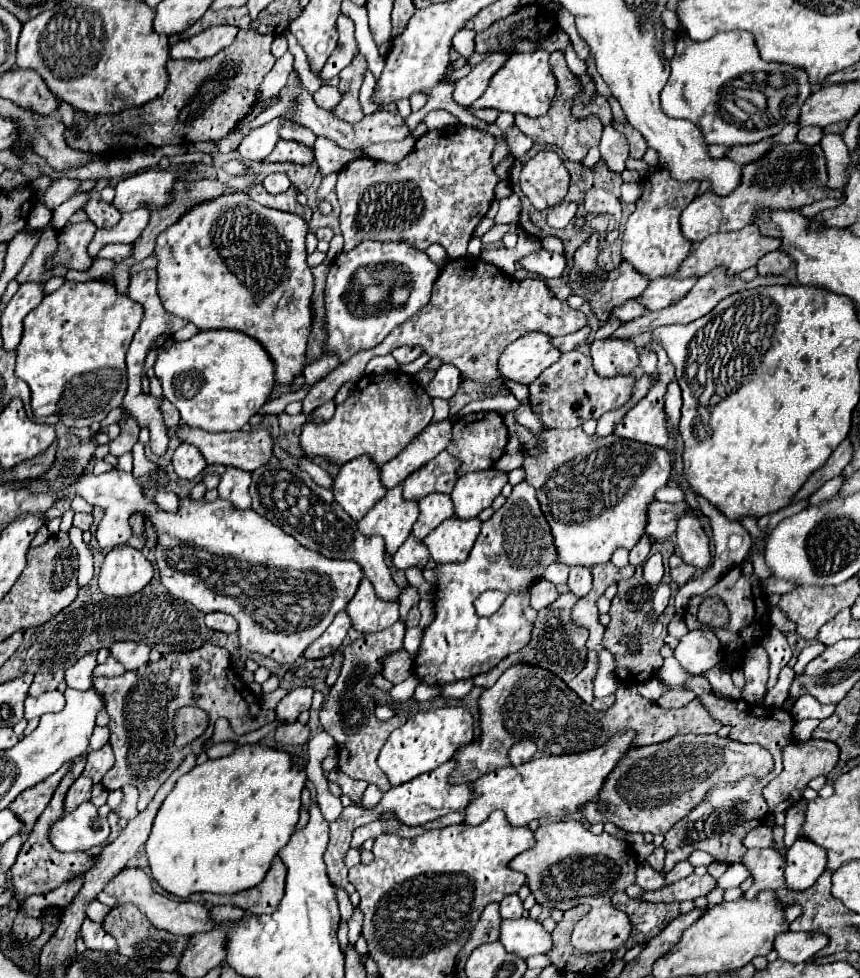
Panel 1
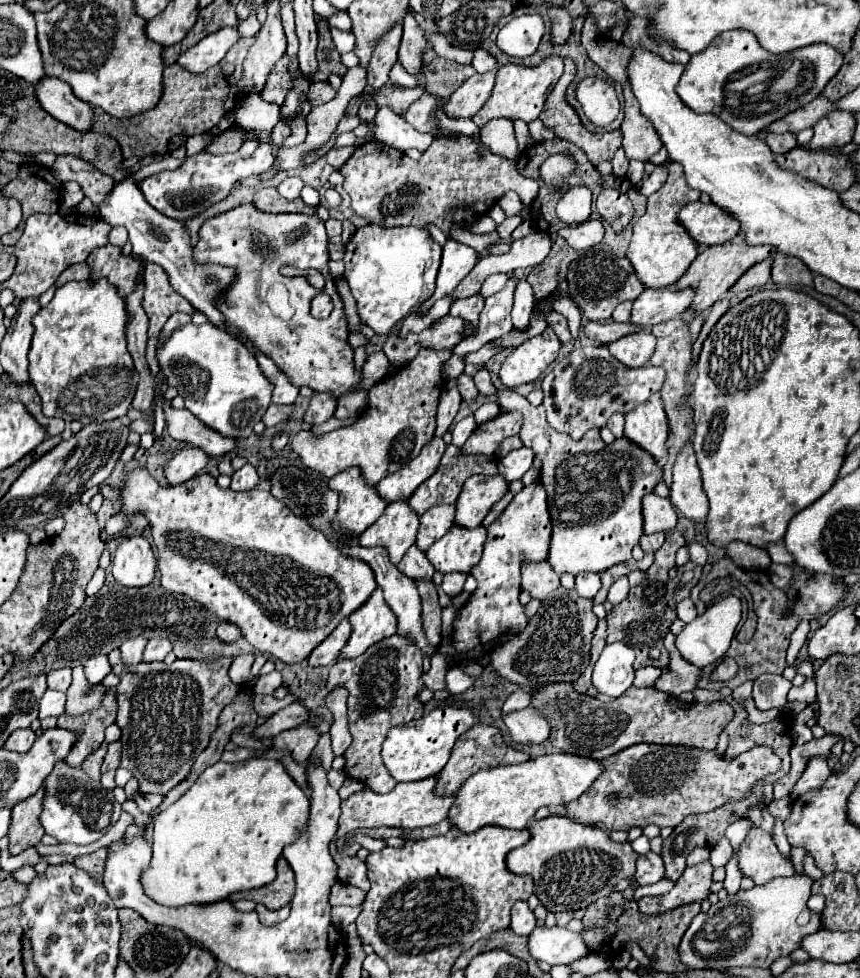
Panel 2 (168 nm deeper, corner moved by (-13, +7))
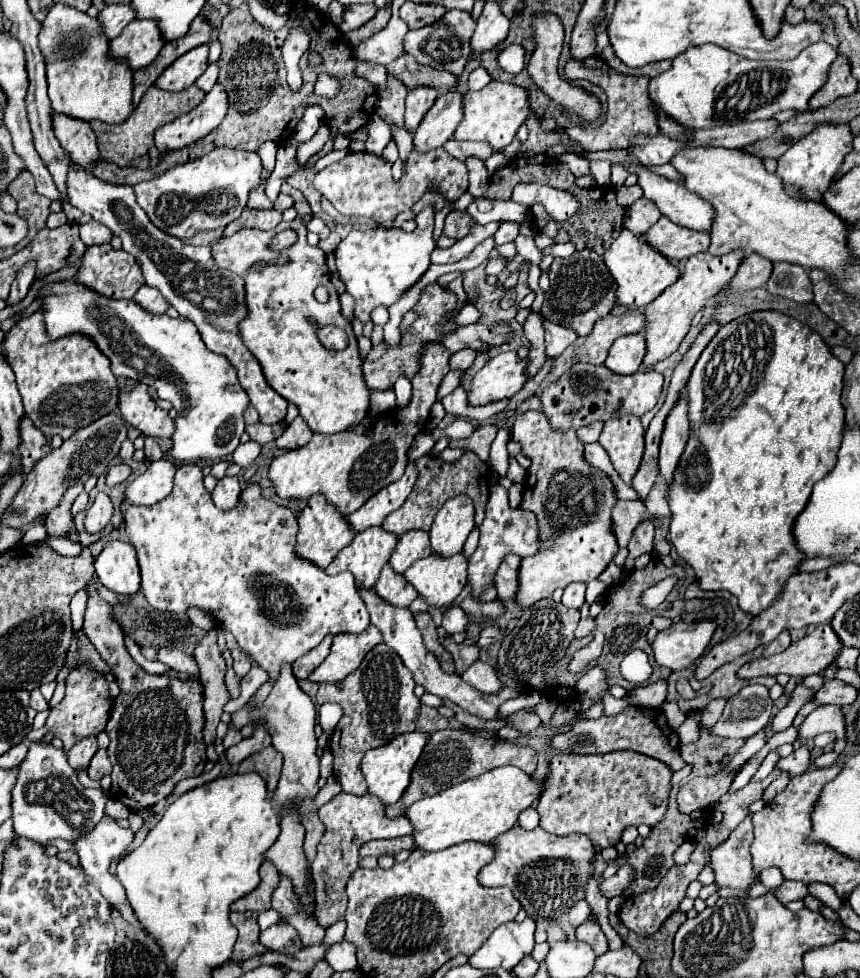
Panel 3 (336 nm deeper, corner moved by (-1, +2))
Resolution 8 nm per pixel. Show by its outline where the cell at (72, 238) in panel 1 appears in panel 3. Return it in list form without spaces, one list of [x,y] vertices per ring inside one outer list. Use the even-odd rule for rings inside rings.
[[[101,244],[101,246],[87,248],[87,252],[83,254],[83,266],[77,272],[77,282],[93,288],[101,296],[129,300],[145,284],[145,278],[141,274],[141,266],[131,254],[127,254],[125,250],[113,250],[111,244]]]

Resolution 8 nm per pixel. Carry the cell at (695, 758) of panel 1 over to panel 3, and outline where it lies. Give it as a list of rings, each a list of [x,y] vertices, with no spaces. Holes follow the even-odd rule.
[[[621,750],[621,752],[607,752],[607,754],[555,754],[549,762],[549,772],[543,780],[543,790],[539,798],[539,816],[541,816],[541,828],[555,836],[569,836],[569,834],[585,834],[591,842],[599,844],[601,848],[615,846],[615,842],[621,840],[621,832],[627,826],[639,826],[649,824],[655,826],[665,810],[667,810],[667,796],[671,790],[671,774],[673,770],[653,760],[645,754],[633,752],[633,750]]]

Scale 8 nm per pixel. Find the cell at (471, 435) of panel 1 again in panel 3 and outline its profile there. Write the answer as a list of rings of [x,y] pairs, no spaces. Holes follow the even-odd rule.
[[[483,424],[479,426],[469,438],[463,438],[463,440],[451,440],[451,448],[469,448],[471,452],[475,452],[481,462],[487,464],[489,460],[489,448],[491,448],[491,442],[495,440],[497,436],[497,428],[491,426],[491,424]]]

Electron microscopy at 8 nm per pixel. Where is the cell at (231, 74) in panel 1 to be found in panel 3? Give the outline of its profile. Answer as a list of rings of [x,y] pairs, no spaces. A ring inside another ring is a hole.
[[[195,84],[191,88],[187,88],[187,90],[183,90],[183,92],[165,92],[165,90],[157,88],[157,86],[151,86],[145,92],[145,96],[141,98],[139,106],[133,110],[133,114],[125,122],[111,124],[111,126],[103,124],[99,120],[89,122],[93,132],[97,134],[97,144],[99,144],[101,158],[105,158],[105,162],[113,162],[117,166],[127,166],[131,160],[145,156],[149,146],[153,144],[153,132],[159,126],[163,126],[163,124],[175,120],[177,116],[185,114],[187,110],[195,108],[203,100],[203,96],[205,96],[203,90],[199,90]]]

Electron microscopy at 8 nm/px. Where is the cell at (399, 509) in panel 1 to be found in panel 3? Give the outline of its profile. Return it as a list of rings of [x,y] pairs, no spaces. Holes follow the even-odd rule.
[[[367,528],[359,532],[349,546],[345,546],[335,560],[325,570],[329,576],[349,570],[355,576],[357,588],[371,590],[373,582],[377,582],[381,568],[389,562],[399,538],[385,532],[383,528]]]

